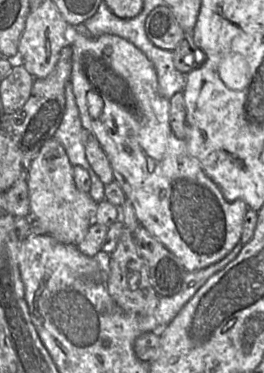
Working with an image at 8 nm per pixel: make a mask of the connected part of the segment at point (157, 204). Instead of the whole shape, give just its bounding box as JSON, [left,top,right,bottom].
[69,29,248,272]

